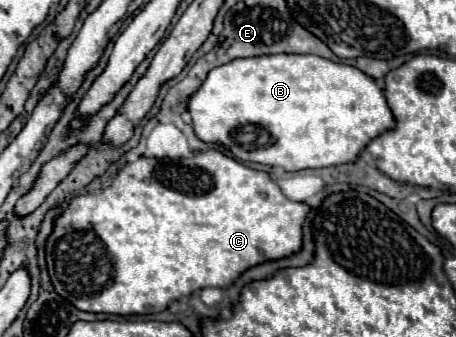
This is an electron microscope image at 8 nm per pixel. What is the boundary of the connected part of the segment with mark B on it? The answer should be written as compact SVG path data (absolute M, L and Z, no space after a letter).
M269 54L253 58L235 58L213 68L203 84L189 96L189 114L199 140L221 144L235 158L279 166L287 172L305 168L337 166L357 160L359 152L377 134L393 128L393 114L385 102L383 90L361 70L337 64L313 54Z

